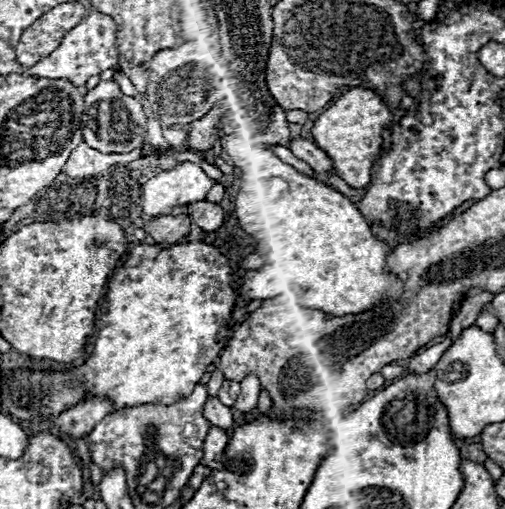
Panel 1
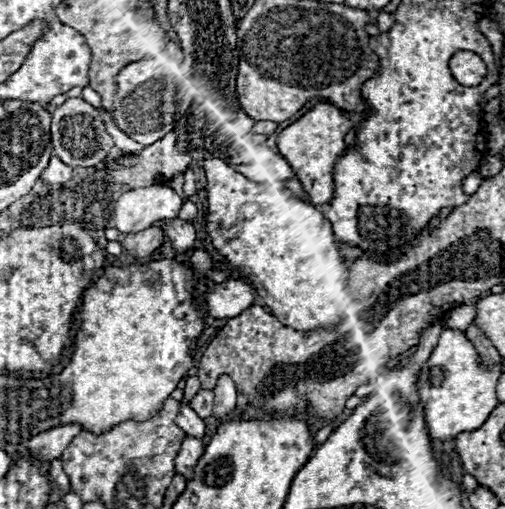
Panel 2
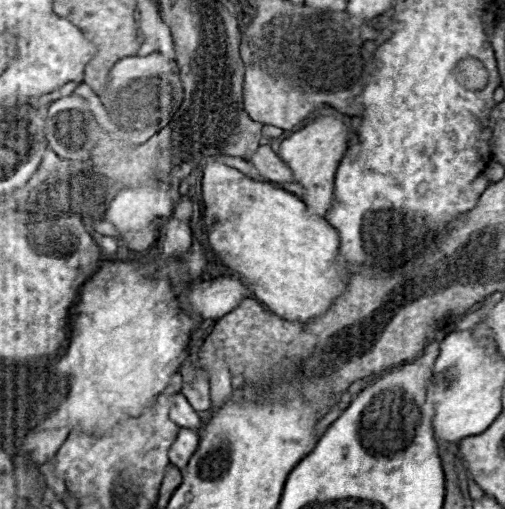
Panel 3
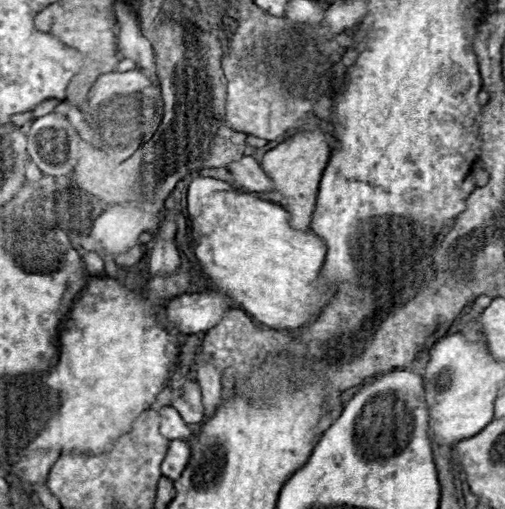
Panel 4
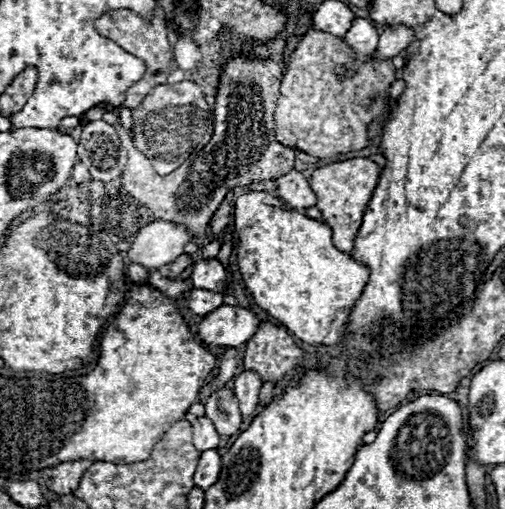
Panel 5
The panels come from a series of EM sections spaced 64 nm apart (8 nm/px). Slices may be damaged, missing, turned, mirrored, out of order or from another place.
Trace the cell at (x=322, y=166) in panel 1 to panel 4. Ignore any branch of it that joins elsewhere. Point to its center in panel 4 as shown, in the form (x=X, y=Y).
(x=247, y=172)

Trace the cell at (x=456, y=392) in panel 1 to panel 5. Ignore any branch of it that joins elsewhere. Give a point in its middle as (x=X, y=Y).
(x=504, y=407)

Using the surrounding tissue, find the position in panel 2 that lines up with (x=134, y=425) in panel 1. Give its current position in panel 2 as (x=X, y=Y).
(x=111, y=439)

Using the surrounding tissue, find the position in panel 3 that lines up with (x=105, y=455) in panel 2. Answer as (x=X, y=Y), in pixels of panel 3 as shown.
(x=101, y=449)

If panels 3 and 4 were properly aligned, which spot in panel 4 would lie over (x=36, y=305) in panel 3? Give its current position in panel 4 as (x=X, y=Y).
(x=25, y=323)

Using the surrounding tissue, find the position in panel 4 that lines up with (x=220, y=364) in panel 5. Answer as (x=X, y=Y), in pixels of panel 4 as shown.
(x=181, y=352)

